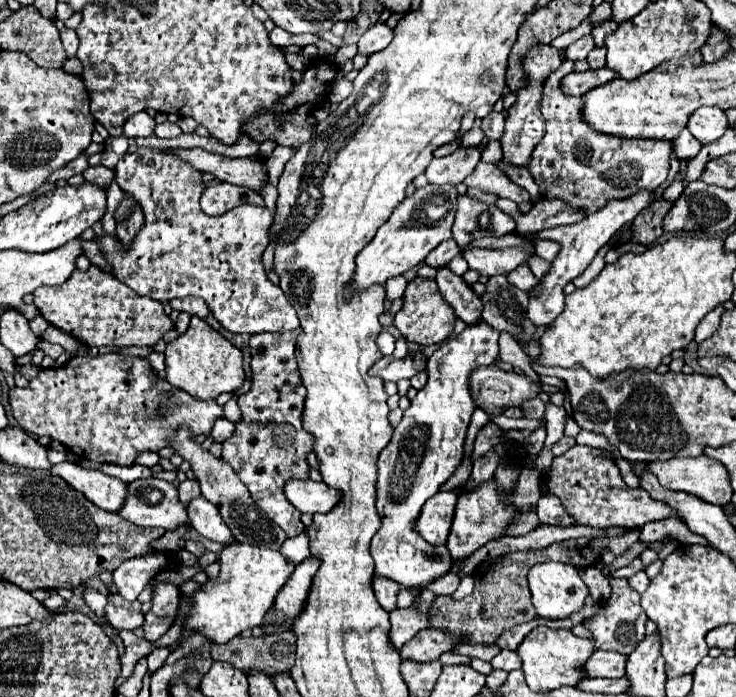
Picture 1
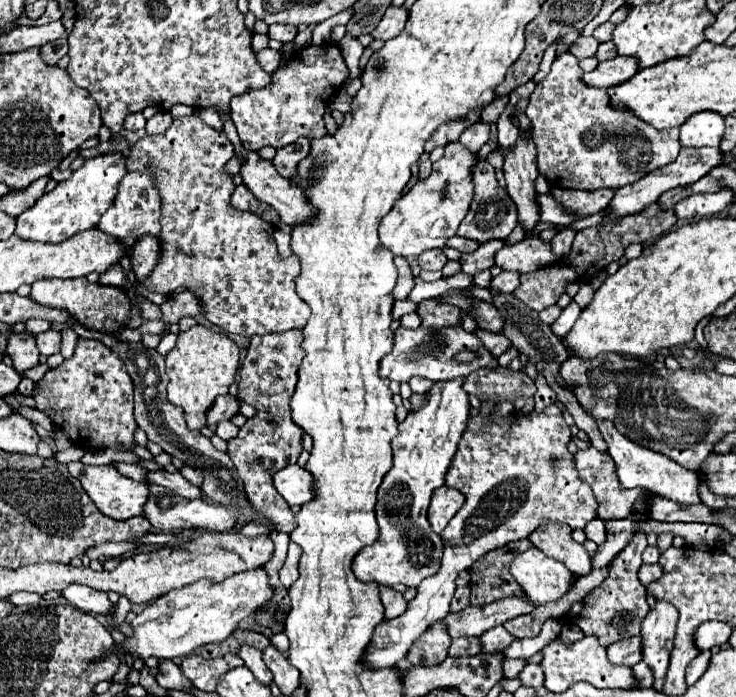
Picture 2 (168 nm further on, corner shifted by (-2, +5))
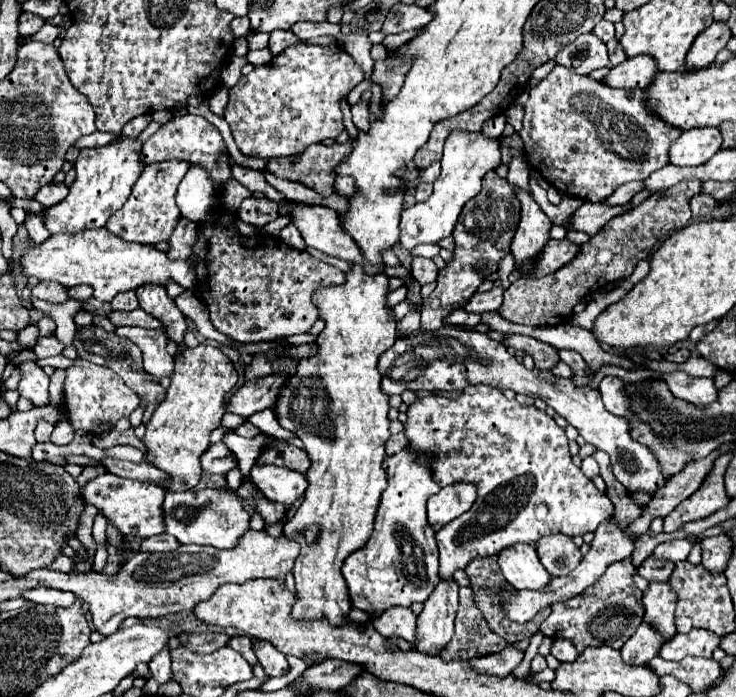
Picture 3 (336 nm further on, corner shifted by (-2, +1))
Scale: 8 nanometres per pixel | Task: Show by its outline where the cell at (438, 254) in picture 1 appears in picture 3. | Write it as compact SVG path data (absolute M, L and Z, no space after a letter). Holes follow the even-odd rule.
M414 257L412 261L412 277L414 281L418 281L420 285L432 283L438 277L438 267L434 265L432 259L424 259L424 257Z

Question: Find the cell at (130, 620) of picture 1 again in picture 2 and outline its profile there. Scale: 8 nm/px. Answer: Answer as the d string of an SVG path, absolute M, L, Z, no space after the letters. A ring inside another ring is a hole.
M68 585L62 591L62 597L66 597L70 601L70 605L74 605L80 611L86 613L100 613L100 615L108 615L108 611L116 611L116 603L108 601L108 593L98 593L96 589L90 589L88 585Z

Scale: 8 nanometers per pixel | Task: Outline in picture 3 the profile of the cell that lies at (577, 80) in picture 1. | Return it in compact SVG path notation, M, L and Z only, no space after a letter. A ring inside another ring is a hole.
M638 55L612 67L604 83L620 89L636 89L636 87L646 89L654 81L656 73L658 73L658 65L654 65L654 57Z

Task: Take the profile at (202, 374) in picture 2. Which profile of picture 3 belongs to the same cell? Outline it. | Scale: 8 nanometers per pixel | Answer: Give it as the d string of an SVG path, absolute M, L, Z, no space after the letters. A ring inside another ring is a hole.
M198 345L196 349L182 349L180 355L176 355L176 367L174 367L174 377L168 387L164 403L158 405L154 411L152 419L146 425L146 435L142 437L142 443L146 447L146 461L162 469L170 481L162 485L166 491L188 491L198 485L202 477L202 467L200 467L200 455L210 447L210 433L220 427L222 417L226 413L224 409L224 399L230 393L230 389L236 385L238 373L230 359L212 345Z

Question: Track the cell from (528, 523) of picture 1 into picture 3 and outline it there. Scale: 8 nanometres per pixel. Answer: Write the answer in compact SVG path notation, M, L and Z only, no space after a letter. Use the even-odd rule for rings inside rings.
M548 535L536 543L536 553L540 563L552 577L568 575L582 561L580 549L574 545L570 537L564 535Z

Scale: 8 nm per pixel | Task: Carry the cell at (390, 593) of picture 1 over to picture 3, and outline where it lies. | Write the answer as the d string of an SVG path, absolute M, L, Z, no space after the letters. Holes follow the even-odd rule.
M392 607L384 611L378 619L372 621L374 629L384 637L398 635L410 645L414 643L414 629L416 629L416 615L408 607Z

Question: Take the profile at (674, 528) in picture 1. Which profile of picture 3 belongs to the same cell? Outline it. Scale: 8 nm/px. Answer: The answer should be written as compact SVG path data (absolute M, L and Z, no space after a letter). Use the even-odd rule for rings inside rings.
M630 559L610 565L610 569L606 569L606 573L594 585L590 585L590 589L584 589L578 597L572 597L570 601L554 603L550 607L552 613L542 621L540 631L544 633L544 637L562 637L572 641L578 653L594 645L610 645L614 649L620 649L640 627L644 617L642 591L632 581L634 573L636 569Z

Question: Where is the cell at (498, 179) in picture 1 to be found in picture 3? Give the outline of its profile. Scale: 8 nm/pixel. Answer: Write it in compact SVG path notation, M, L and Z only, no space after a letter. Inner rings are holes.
M584 203L572 217L572 231L584 231L588 235L596 235L610 219L630 211L634 205L626 203L626 205L606 205L606 203Z

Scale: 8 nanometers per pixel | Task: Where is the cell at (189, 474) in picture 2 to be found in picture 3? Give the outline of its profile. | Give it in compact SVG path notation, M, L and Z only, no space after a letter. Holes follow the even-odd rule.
M222 443L210 445L210 449L202 455L202 469L206 473L228 473L236 465L234 453Z

